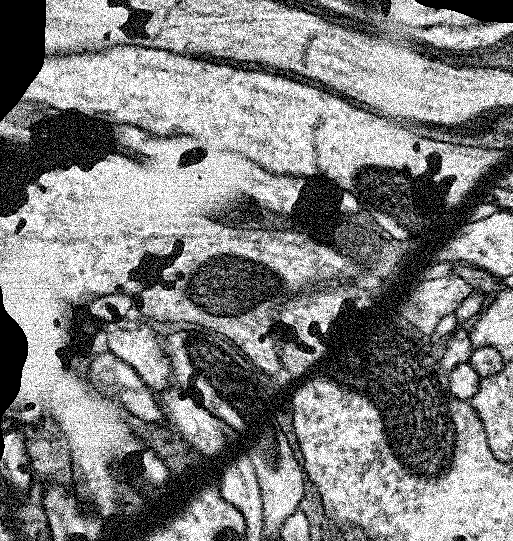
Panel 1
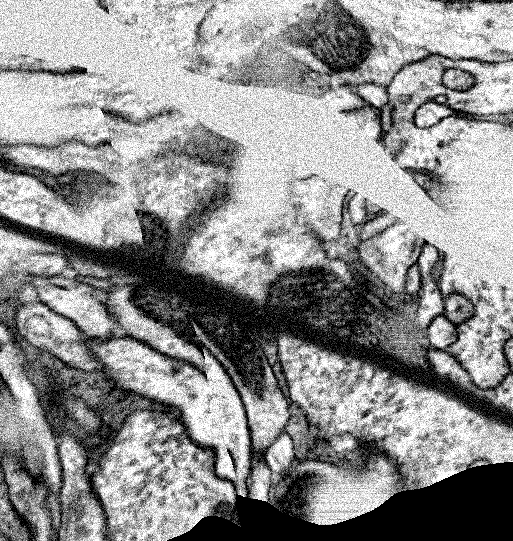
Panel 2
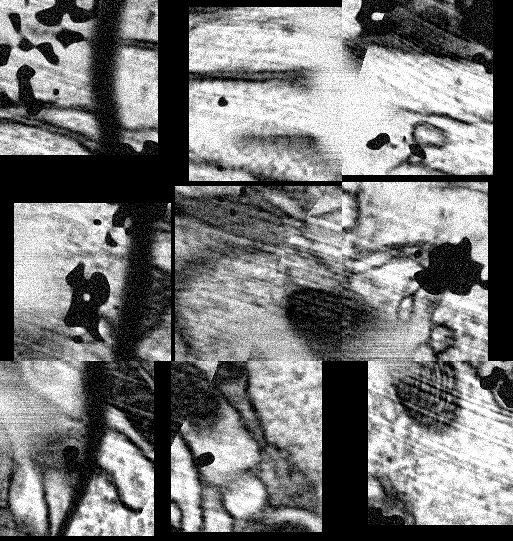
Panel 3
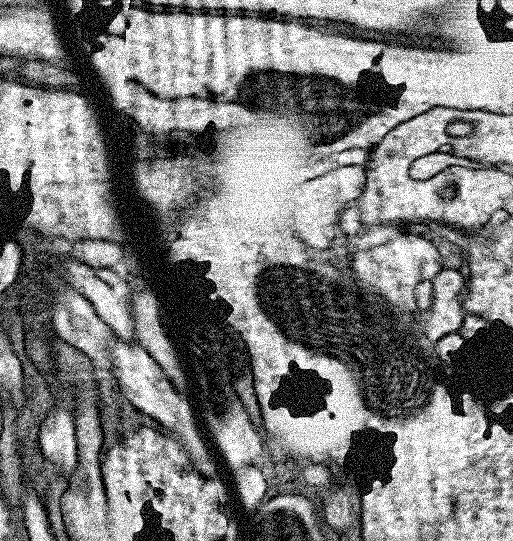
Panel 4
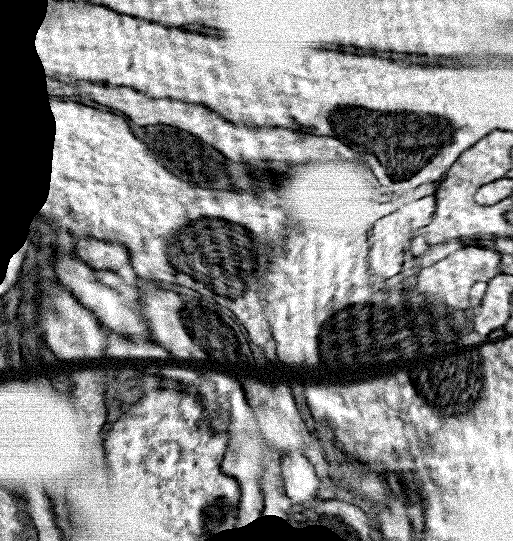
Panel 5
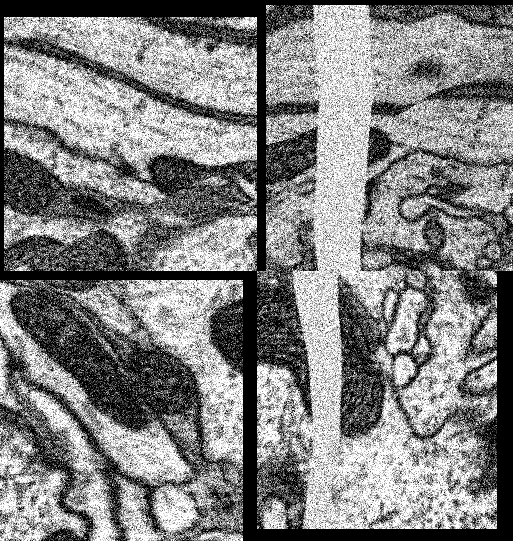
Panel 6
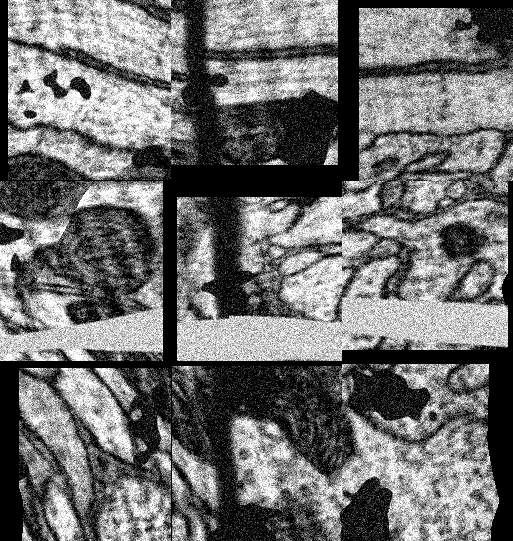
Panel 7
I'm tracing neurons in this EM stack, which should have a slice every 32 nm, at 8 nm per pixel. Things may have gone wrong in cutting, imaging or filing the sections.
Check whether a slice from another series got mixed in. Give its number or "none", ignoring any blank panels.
none

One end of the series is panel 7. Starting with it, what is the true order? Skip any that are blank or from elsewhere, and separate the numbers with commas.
7, 6, 5, 4, 3, 2, 1

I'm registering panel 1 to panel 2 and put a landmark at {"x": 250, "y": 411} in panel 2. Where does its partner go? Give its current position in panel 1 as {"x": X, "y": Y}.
{"x": 260, "y": 473}

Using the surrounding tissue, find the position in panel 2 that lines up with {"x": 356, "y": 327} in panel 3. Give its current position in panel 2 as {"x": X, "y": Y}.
{"x": 358, "y": 311}

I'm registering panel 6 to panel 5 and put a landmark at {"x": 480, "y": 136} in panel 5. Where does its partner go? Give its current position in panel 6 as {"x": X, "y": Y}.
{"x": 407, "y": 154}

